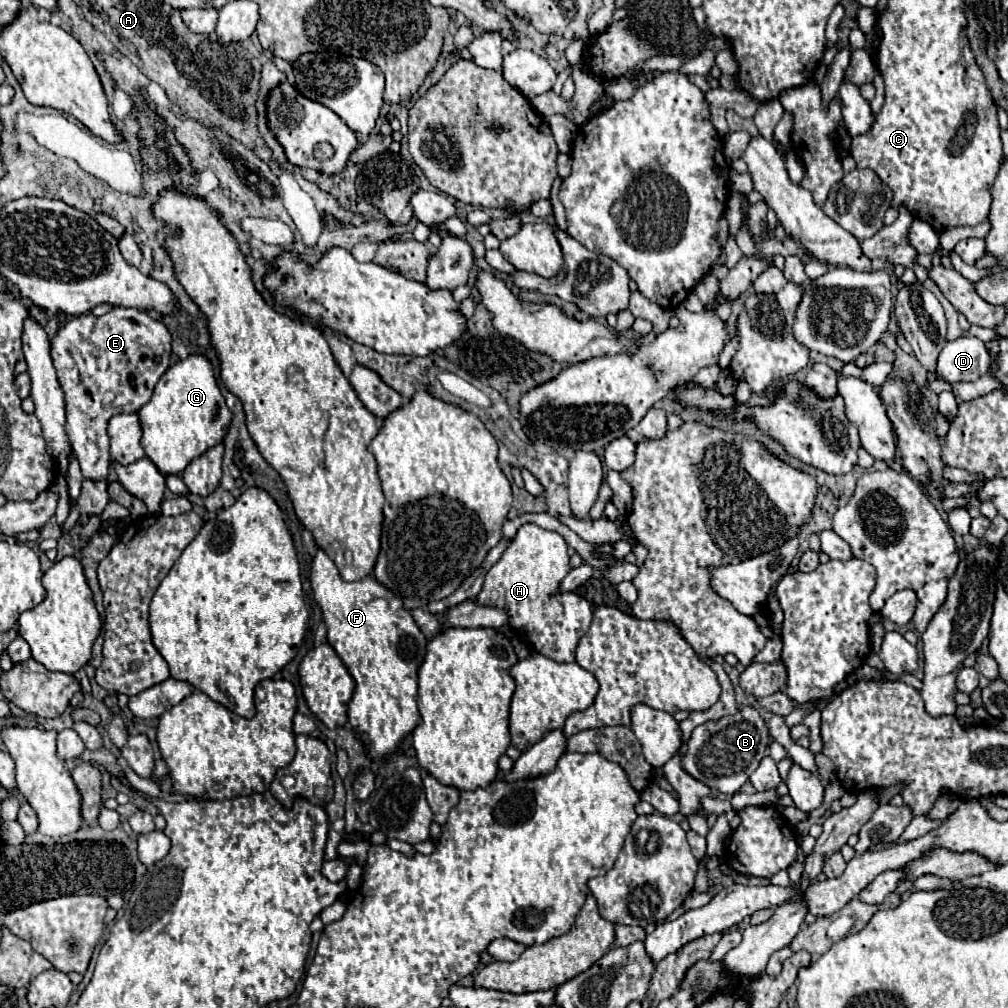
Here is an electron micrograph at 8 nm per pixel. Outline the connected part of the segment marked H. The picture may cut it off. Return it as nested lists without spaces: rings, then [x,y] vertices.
[[[523,524],[501,560],[485,574],[483,590],[477,594],[479,606],[505,608],[509,626],[517,630],[533,648],[555,662],[573,662],[581,636],[589,630],[593,610],[591,604],[576,592],[559,592],[561,580],[569,572],[567,542],[561,534]]]

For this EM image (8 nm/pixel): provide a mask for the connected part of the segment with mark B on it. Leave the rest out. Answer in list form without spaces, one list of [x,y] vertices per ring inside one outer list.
[[[753,706],[739,708],[737,714],[723,716],[715,722],[705,722],[693,730],[689,748],[683,760],[683,768],[709,788],[717,788],[723,794],[735,794],[753,774],[769,748],[769,728]]]

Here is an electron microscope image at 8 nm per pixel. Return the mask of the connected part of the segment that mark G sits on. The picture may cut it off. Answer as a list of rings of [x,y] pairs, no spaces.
[[[189,354],[185,360],[171,364],[155,384],[151,400],[139,410],[139,420],[145,436],[145,454],[163,474],[181,474],[189,460],[223,442],[231,422],[213,364],[201,354]]]

